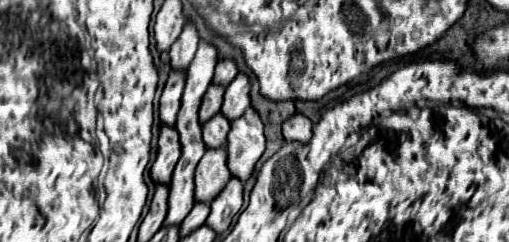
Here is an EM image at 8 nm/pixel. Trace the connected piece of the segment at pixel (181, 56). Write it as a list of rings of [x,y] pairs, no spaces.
[[[188,23],[188,25],[184,25],[182,35],[170,49],[170,67],[174,71],[186,73],[196,55],[196,49],[198,49],[198,33],[196,33],[196,27],[192,23]]]

